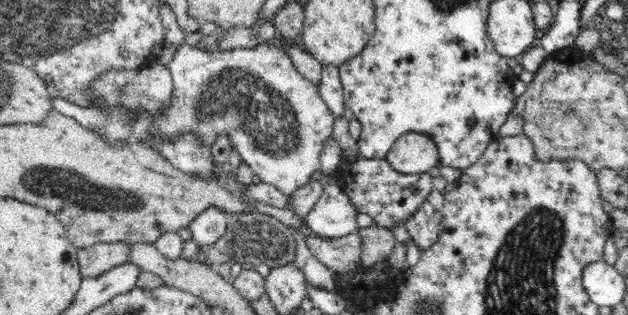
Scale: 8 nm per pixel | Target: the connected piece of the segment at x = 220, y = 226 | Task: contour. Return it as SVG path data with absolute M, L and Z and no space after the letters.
M216 207L207 208L190 224L192 240L200 247L213 245L227 231L228 214Z

